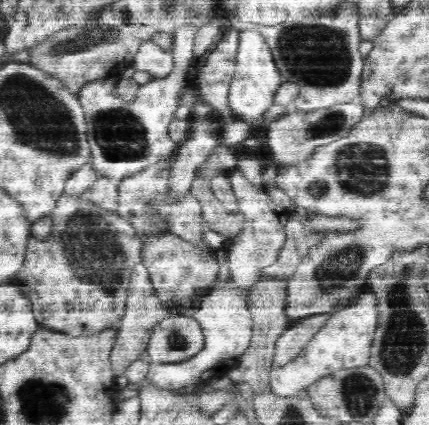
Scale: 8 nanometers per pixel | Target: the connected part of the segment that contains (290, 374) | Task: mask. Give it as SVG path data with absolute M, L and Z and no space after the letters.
M370 291L362 293L362 297L358 296L351 306L334 314L292 361L272 369L270 388L274 393L283 397L301 395L320 379L325 379L337 371L367 366L379 322L378 305L380 305L378 296Z

